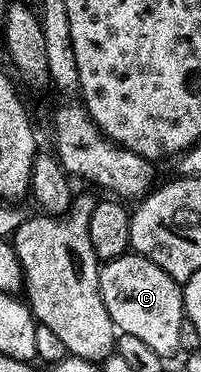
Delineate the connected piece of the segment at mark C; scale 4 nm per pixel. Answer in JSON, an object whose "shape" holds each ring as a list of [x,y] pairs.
{"shape":[[[129,252],[109,258],[100,268],[100,295],[110,320],[120,334],[129,334],[142,340],[154,352],[171,356],[180,350],[178,332],[184,317],[184,292],[181,283],[158,268],[151,258]]]}

